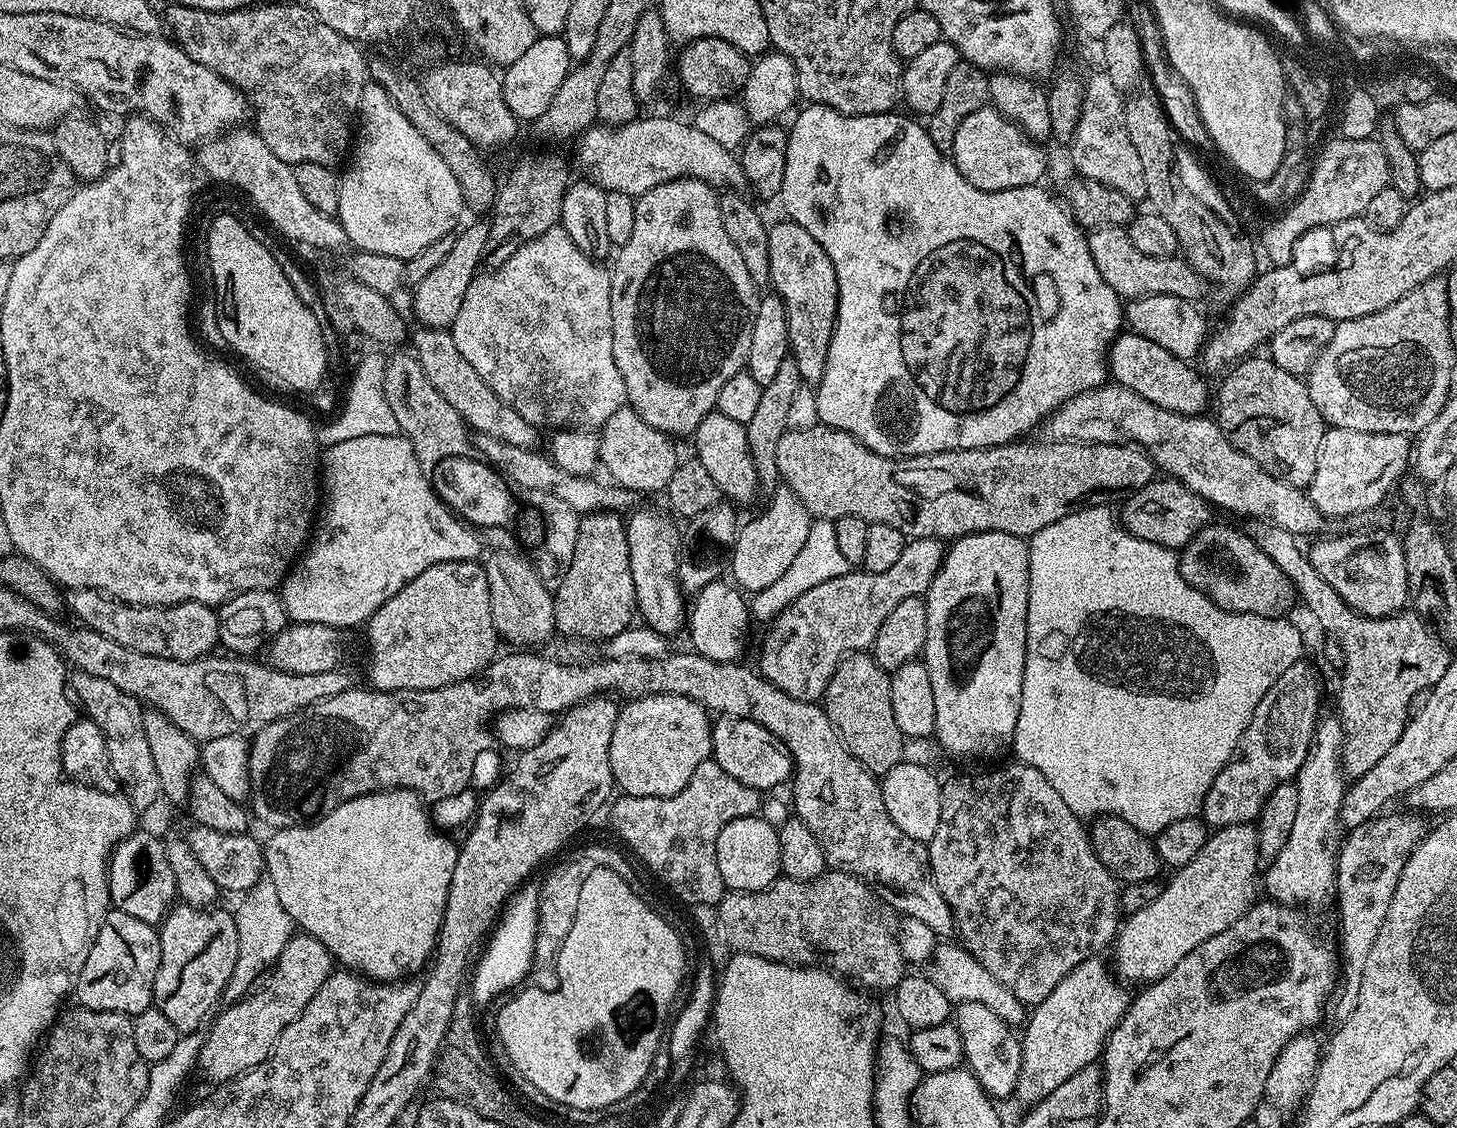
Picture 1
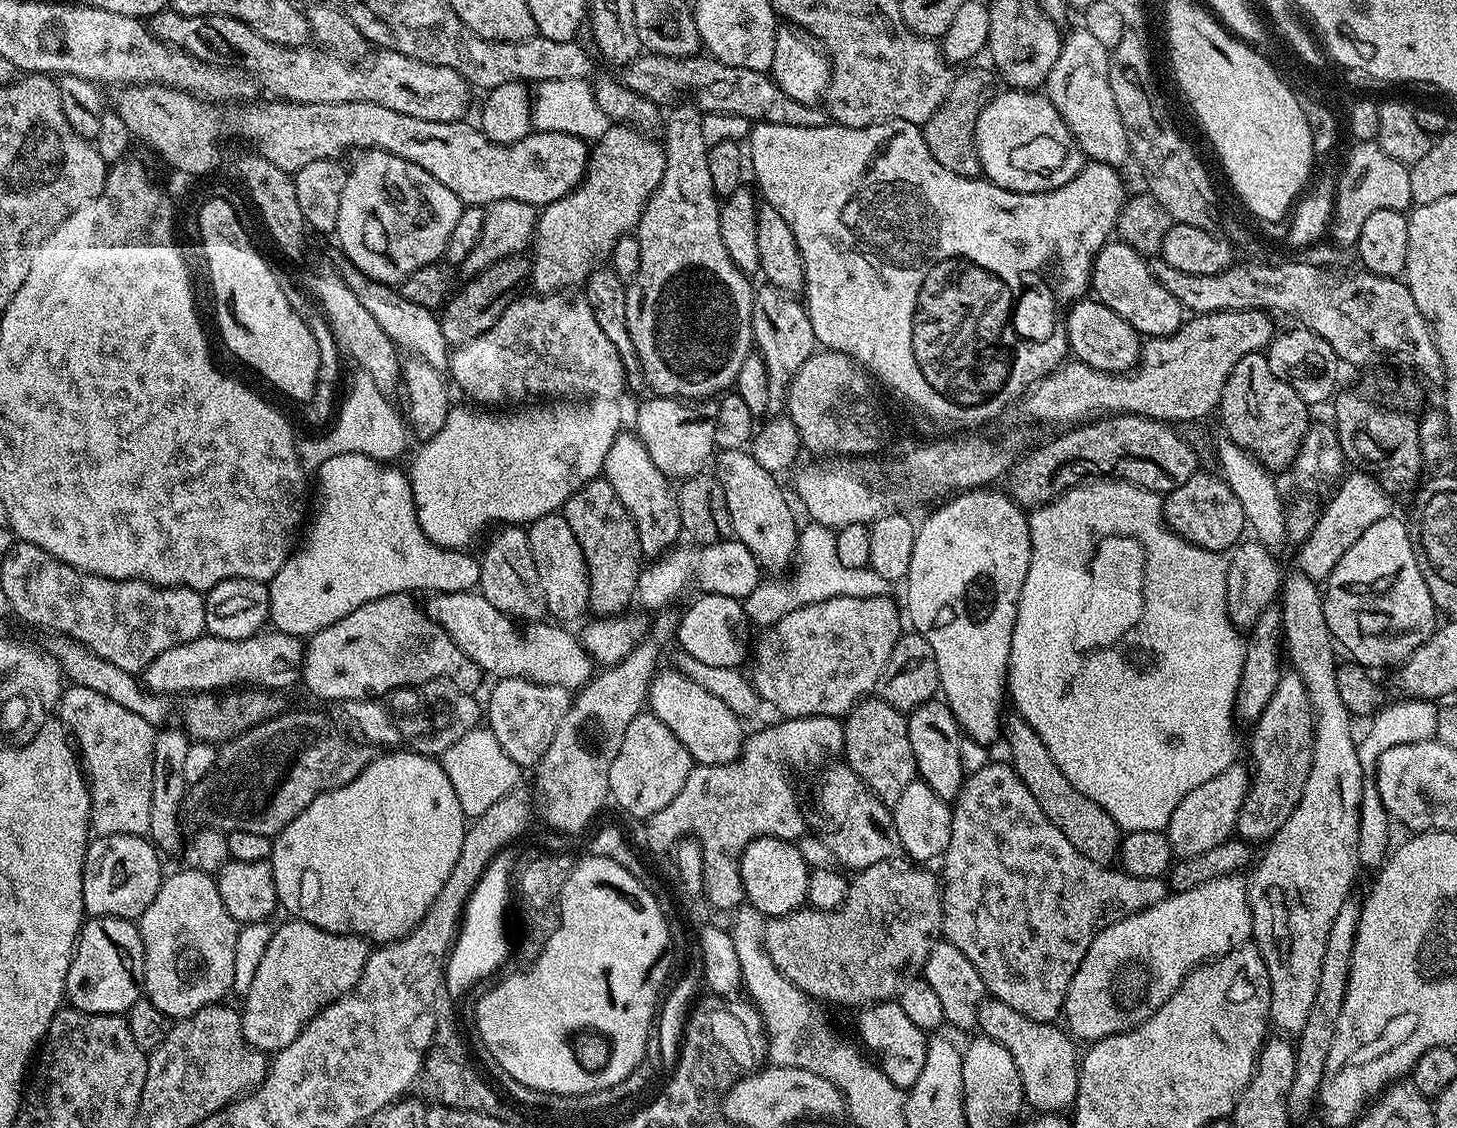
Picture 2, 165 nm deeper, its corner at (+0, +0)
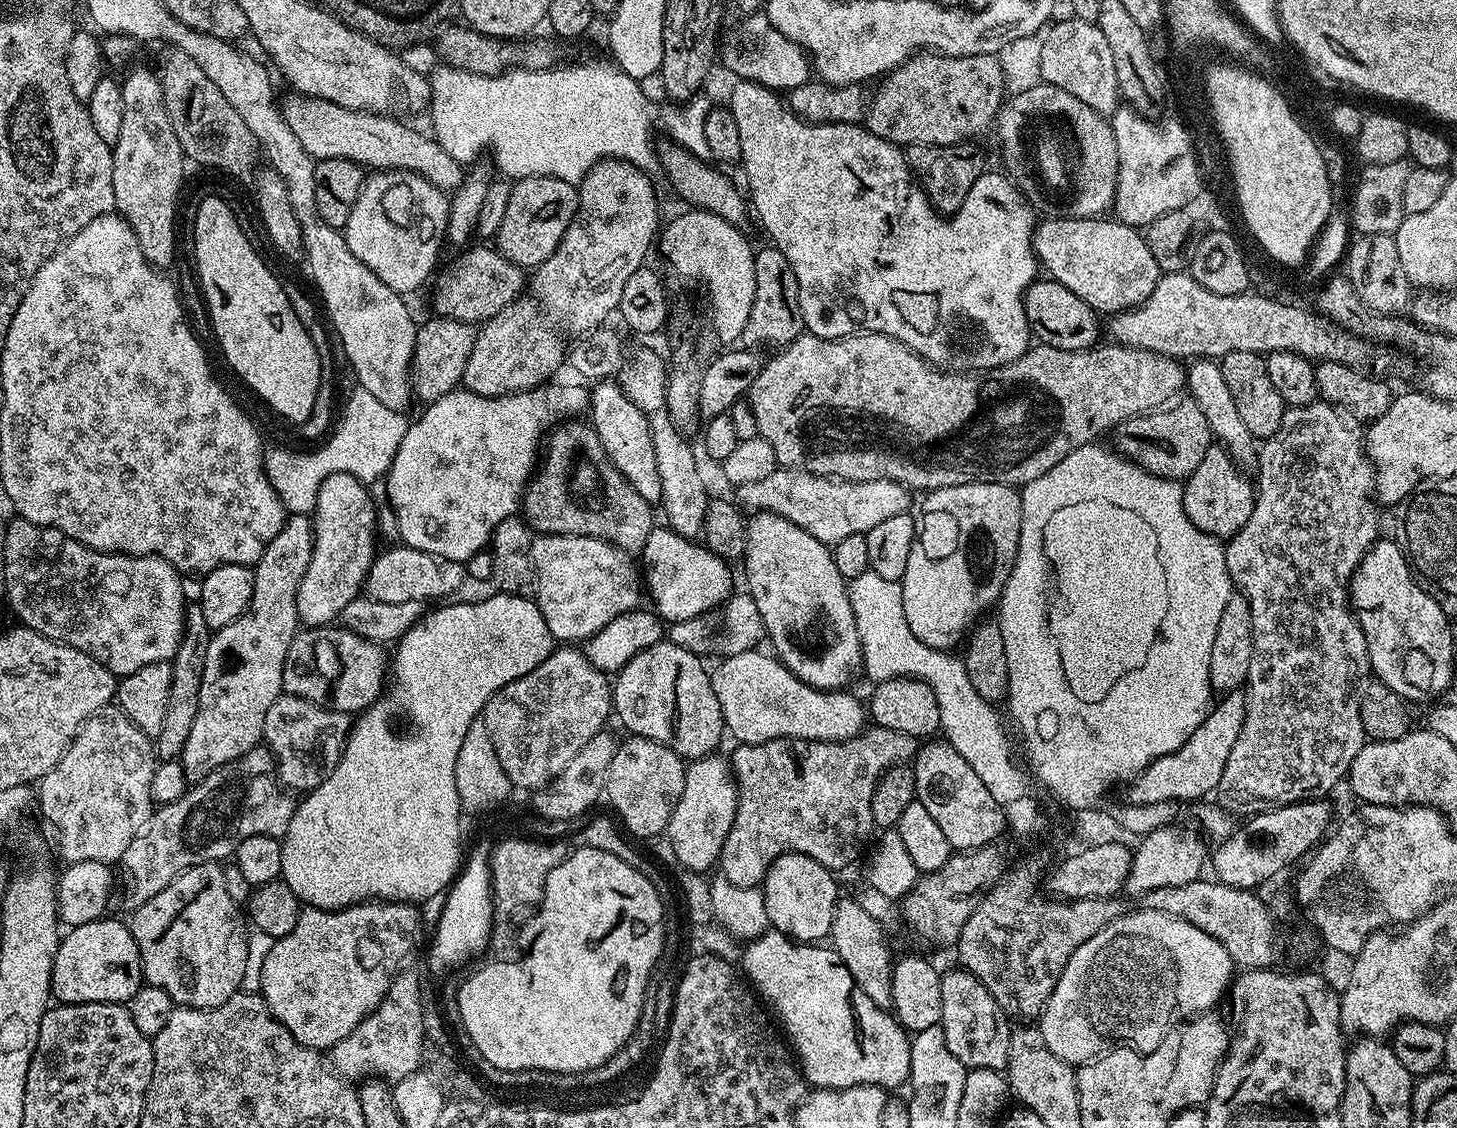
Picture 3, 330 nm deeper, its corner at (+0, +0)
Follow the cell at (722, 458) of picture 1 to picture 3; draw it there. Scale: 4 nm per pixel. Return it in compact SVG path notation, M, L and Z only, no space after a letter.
M757 512L751 519L746 524L748 533L742 561L744 576L748 579L746 591L754 598L754 606L758 606L767 639L776 647L775 655L799 680L812 688L821 692L847 689L852 675L862 664L860 639L854 626L848 584L842 574L838 574L838 566L834 566L831 547L773 512Z

